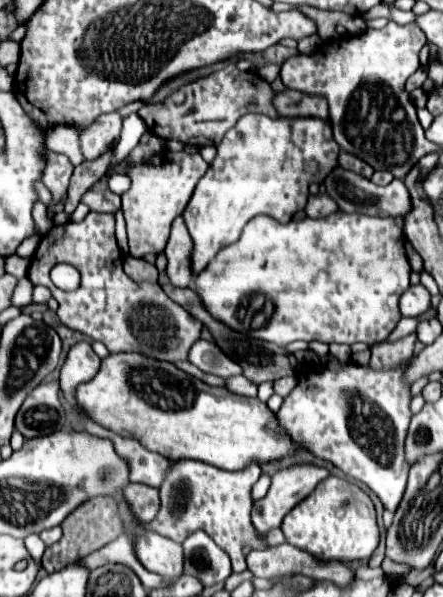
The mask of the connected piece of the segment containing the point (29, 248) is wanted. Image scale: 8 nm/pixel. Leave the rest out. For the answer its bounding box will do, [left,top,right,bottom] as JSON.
[16,235,40,258]

